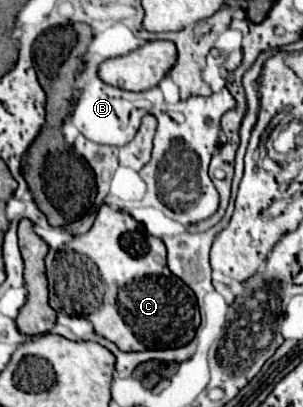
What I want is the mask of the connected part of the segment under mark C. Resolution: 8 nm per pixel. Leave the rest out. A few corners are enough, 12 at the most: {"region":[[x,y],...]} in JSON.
{"region":[[101,206],[45,256],[49,304],[119,350],[201,324],[165,246]]}

